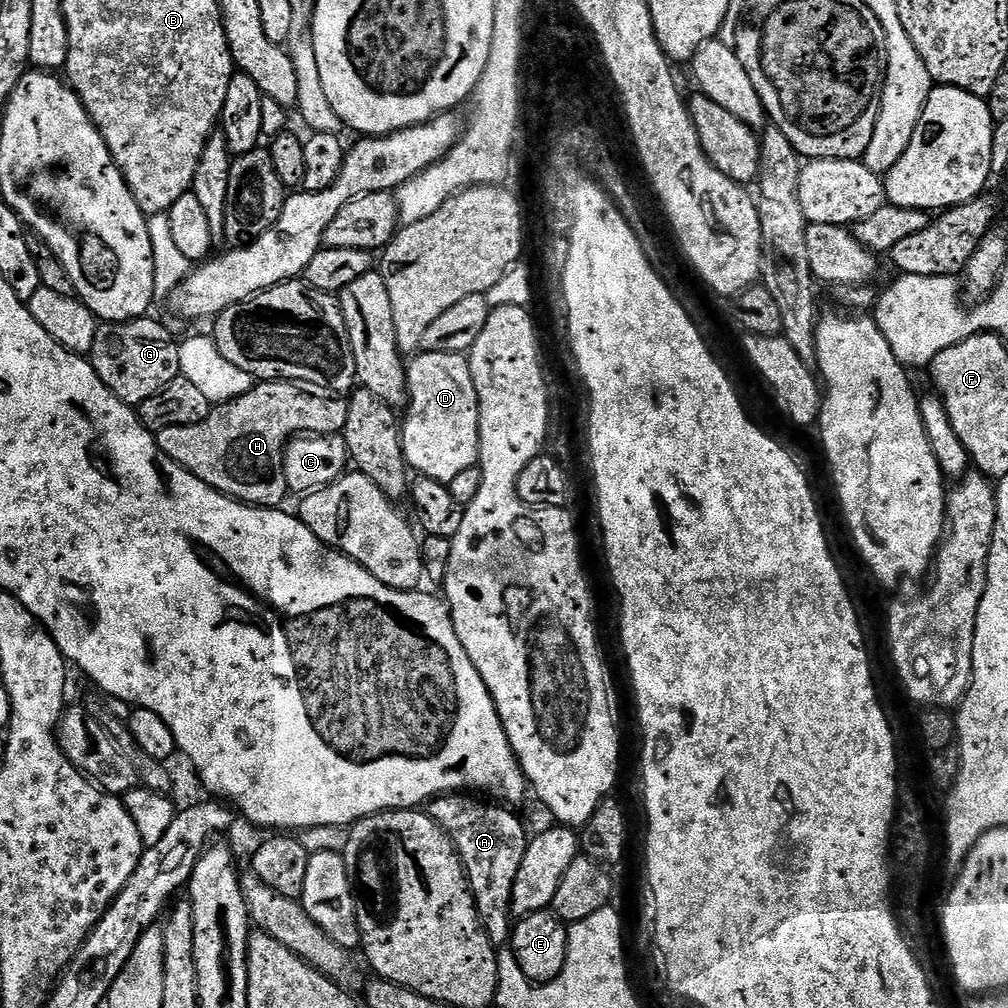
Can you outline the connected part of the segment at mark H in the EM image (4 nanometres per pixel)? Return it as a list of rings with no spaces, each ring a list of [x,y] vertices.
[[[269,380],[257,383],[246,394],[230,402],[215,405],[202,422],[190,426],[163,428],[155,433],[155,437],[160,449],[174,463],[180,464],[190,474],[202,478],[202,482],[206,482],[223,496],[230,496],[241,504],[251,504],[254,508],[280,508],[283,500],[290,496],[284,473],[284,451],[288,443],[293,436],[301,434],[334,436],[343,433],[347,413],[348,401],[339,395],[317,394],[315,391],[305,390],[296,382]]]

